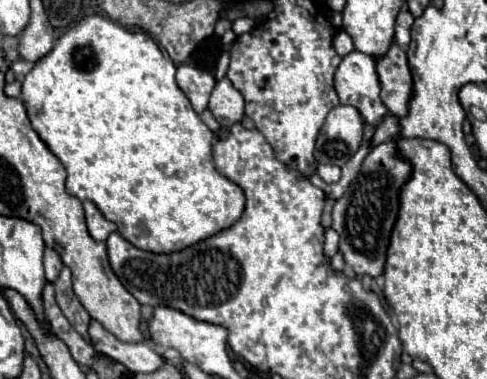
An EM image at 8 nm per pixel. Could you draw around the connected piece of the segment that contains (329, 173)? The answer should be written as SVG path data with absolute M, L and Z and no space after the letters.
M319 165L319 167L317 167L317 173L319 173L319 177L321 177L325 183L335 183L335 181L339 181L339 177L341 177L341 169L335 167L335 165Z

